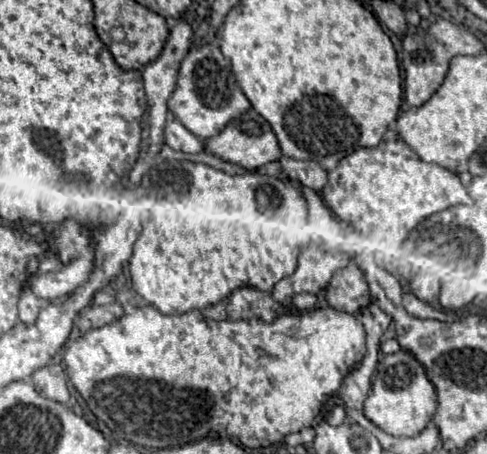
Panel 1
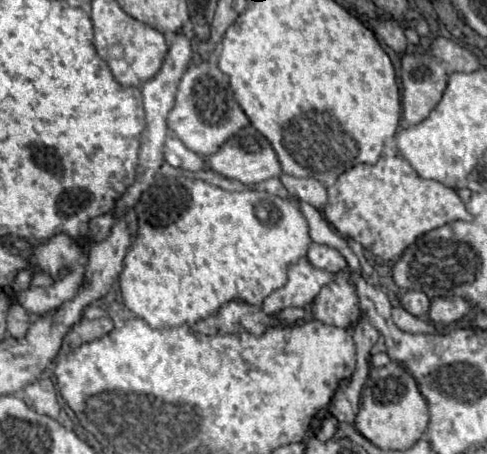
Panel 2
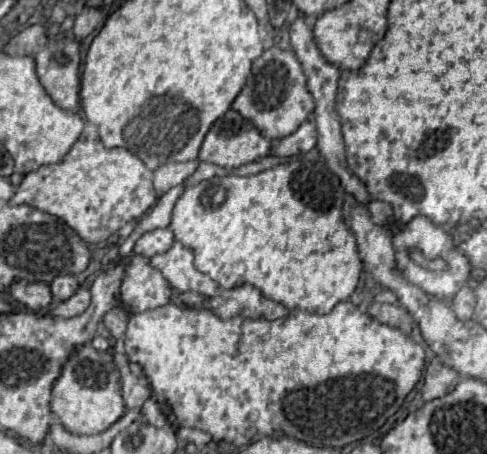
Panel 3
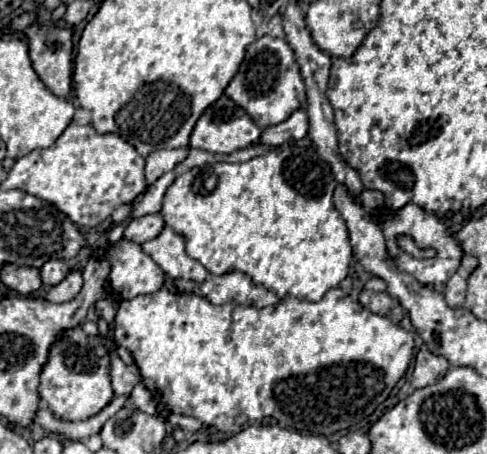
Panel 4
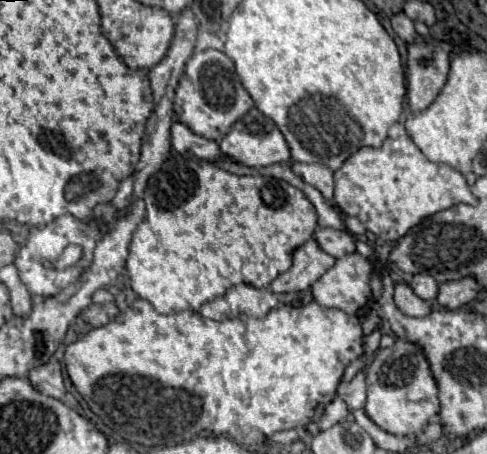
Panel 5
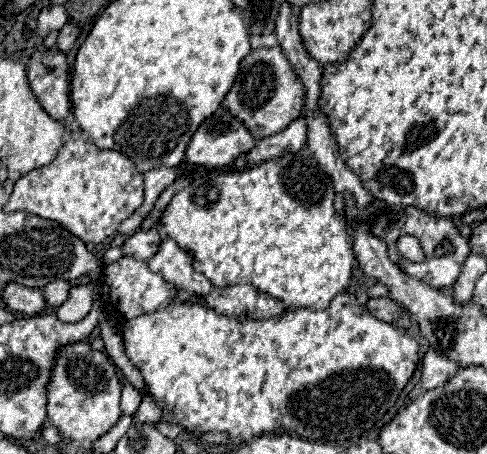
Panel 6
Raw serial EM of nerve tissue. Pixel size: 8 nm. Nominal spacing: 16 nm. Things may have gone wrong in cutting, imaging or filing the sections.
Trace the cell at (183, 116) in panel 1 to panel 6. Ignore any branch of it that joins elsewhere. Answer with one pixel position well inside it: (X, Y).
(266, 96)

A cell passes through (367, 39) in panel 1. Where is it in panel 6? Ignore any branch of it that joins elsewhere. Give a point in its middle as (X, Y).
(159, 59)

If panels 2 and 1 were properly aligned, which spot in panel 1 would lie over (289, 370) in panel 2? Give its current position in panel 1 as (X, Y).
(300, 355)

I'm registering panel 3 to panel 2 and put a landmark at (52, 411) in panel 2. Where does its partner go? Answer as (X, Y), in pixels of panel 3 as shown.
(429, 395)

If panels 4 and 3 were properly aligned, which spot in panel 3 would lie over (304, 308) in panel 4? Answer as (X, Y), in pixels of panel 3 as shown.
(314, 320)

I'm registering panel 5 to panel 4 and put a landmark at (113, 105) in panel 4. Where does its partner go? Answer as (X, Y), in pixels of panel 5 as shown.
(365, 119)

